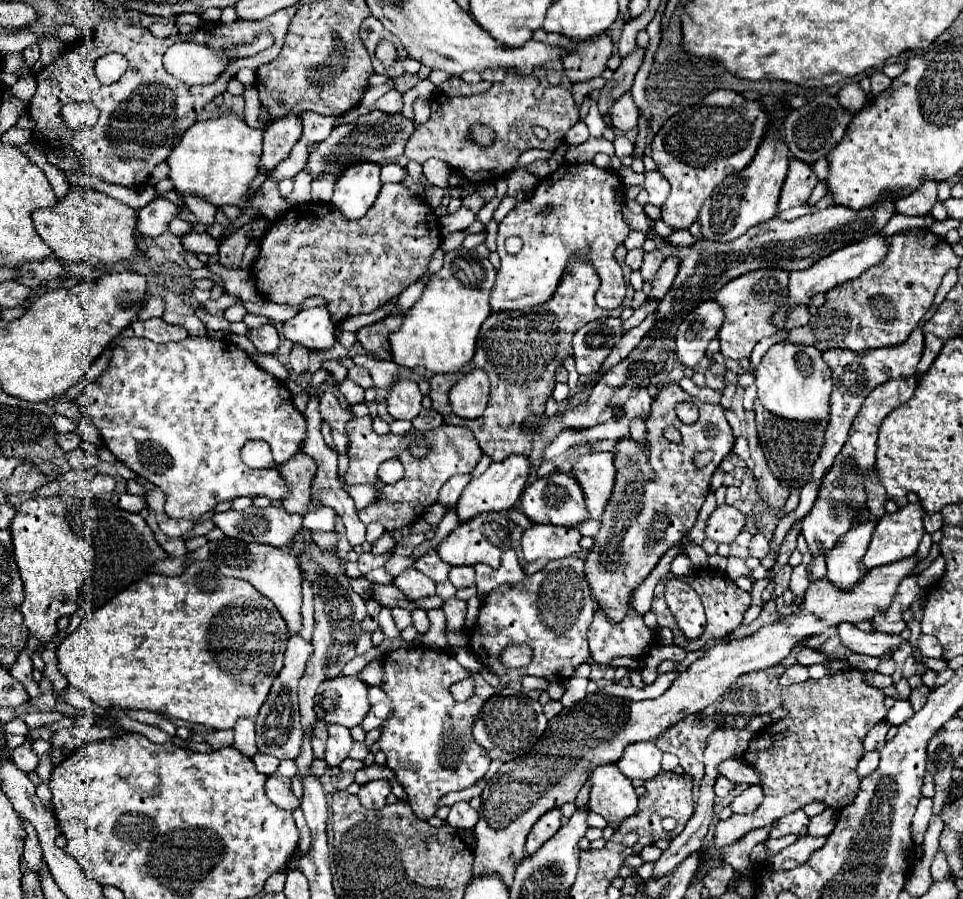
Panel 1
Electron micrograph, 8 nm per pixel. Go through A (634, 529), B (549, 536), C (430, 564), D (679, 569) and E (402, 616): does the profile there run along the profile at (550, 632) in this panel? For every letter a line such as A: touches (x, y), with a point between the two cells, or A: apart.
A: touches (588, 583)
B: touches (564, 558)
C: apart
D: apart
E: apart

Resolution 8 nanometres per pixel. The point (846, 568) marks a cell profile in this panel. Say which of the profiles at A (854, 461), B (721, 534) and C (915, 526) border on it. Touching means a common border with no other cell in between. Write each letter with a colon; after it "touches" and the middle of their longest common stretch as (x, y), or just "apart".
A: touches (846, 533)
B: apart
C: touches (868, 546)

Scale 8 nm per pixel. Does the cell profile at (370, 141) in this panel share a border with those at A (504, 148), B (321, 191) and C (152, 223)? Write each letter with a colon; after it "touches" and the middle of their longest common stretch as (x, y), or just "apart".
A: touches (407, 139)
B: touches (325, 173)
C: apart

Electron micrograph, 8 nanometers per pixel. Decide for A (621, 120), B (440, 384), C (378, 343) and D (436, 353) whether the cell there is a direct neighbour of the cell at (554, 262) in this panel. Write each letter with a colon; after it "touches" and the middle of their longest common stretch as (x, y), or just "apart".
A: apart
B: touches (560, 280)
C: apart
D: touches (492, 290)

